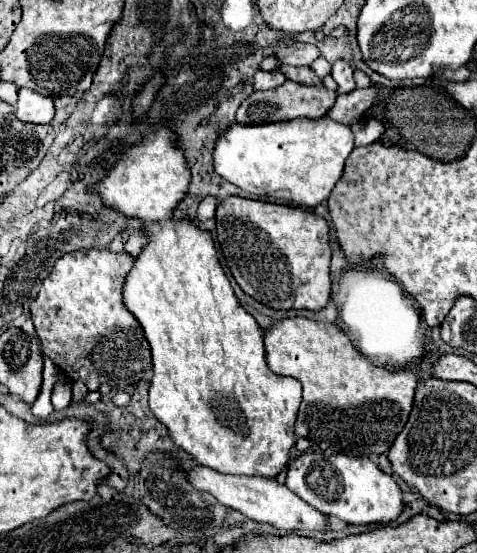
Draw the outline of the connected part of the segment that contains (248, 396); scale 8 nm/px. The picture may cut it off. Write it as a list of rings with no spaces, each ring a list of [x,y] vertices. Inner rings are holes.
[[[152,125],[150,131],[152,133],[144,133],[134,145],[114,141],[110,151],[116,153],[116,163],[108,175],[90,185],[90,191],[94,191],[108,209],[124,217],[134,217],[140,223],[140,233],[146,237],[146,245],[124,279],[122,301],[138,319],[150,343],[154,365],[150,409],[168,427],[174,443],[200,465],[234,475],[276,477],[288,463],[290,449],[296,443],[294,423],[302,385],[292,377],[282,377],[268,369],[264,333],[256,319],[238,303],[220,265],[212,233],[194,225],[186,215],[176,215],[192,179],[180,137],[172,133],[172,125]]]

